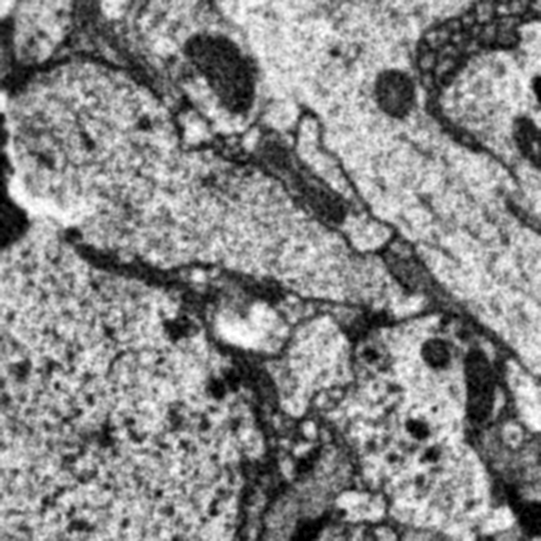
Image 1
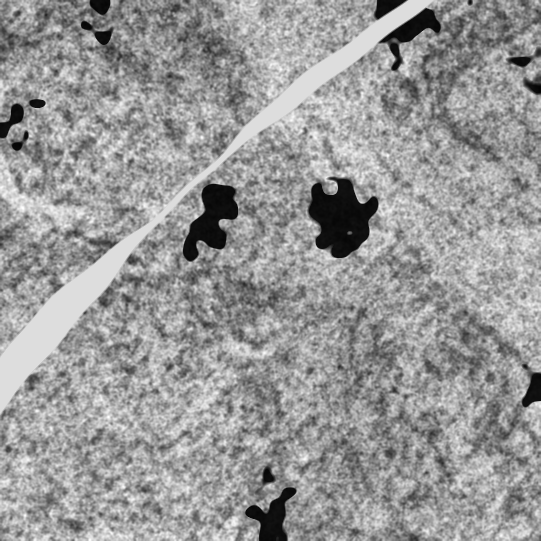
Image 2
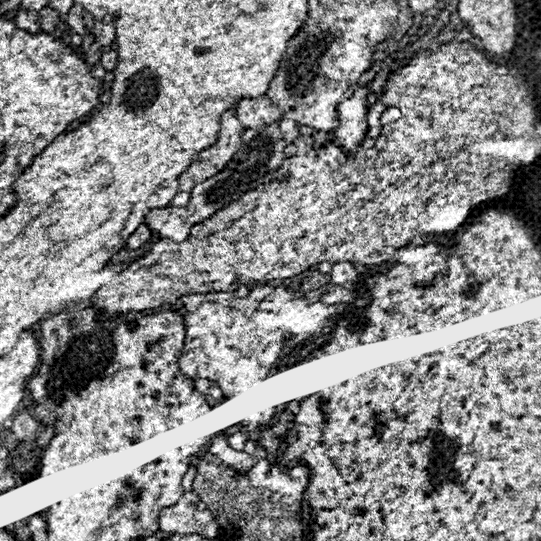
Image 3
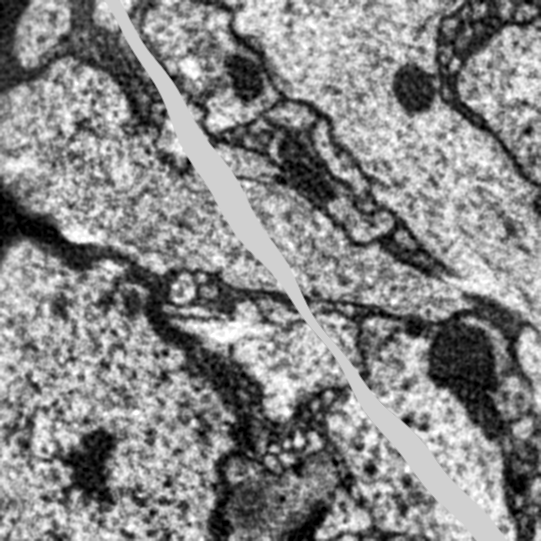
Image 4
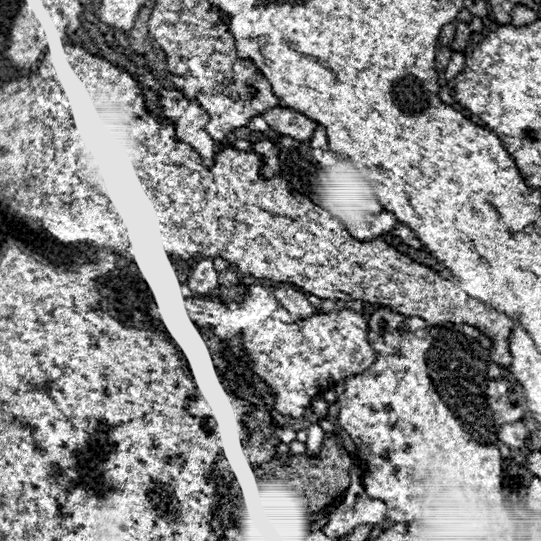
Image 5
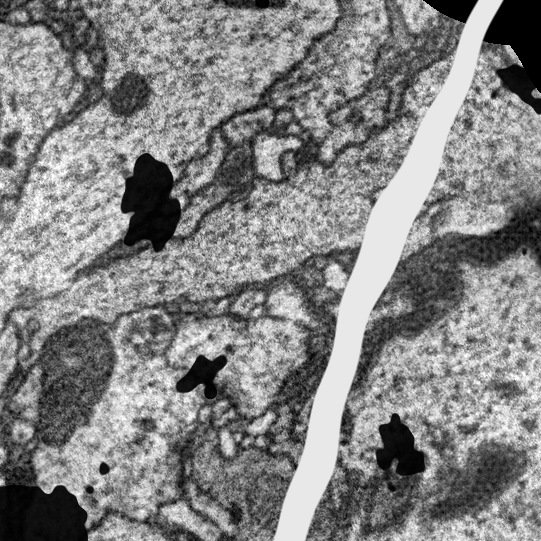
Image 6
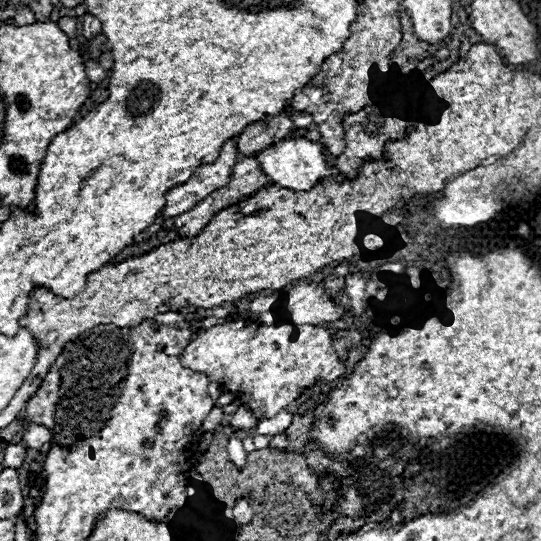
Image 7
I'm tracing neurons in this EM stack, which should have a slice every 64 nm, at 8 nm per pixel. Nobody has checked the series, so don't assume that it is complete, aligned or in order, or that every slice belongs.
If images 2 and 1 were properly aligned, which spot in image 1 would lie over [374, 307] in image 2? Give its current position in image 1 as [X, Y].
[370, 303]

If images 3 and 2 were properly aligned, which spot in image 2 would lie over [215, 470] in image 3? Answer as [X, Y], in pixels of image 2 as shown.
[333, 468]

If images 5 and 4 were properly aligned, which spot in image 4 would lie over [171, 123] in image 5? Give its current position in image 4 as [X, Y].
[150, 135]

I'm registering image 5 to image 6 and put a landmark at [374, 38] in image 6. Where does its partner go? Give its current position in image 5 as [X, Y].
[166, 38]

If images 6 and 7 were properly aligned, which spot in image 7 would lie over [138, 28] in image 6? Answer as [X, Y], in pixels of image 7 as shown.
[152, 34]

